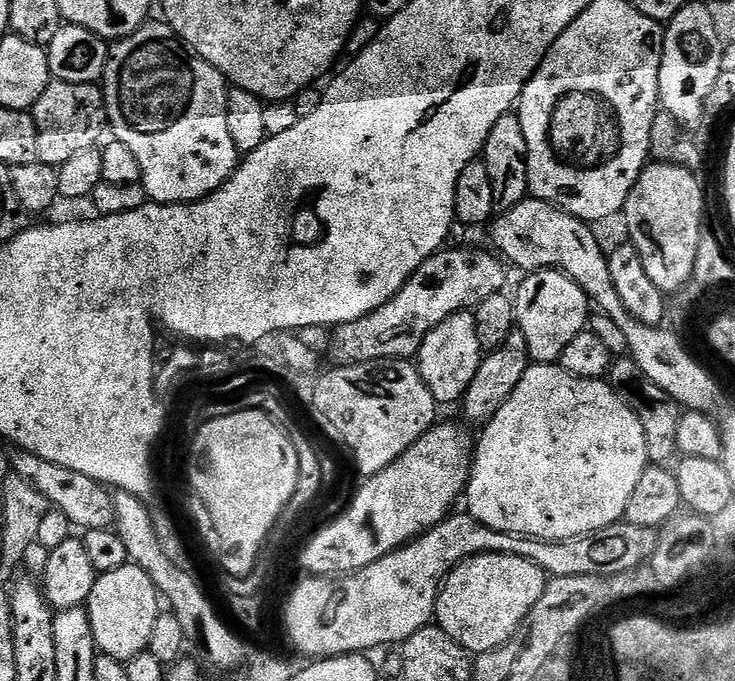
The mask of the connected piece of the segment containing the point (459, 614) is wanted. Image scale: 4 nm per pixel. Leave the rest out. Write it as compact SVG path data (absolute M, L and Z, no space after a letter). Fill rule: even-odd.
M482 552L478 556L471 556L468 560L460 561L456 569L444 579L444 586L440 589L440 597L436 603L435 623L465 652L493 652L502 648L525 627L525 621L538 605L548 581L546 573L526 558L501 552Z

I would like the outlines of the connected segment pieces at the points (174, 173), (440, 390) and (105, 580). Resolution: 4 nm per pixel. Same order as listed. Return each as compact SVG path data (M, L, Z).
M149 22L143 24L138 31L130 34L124 40L115 41L108 50L108 64L104 68L102 87L104 90L104 105L108 111L108 123L110 132L115 139L130 146L134 158L138 158L140 167L140 184L142 185L147 199L153 204L195 204L198 200L205 200L206 197L217 192L223 184L232 176L238 167L238 153L234 146L234 138L230 138L230 130L226 123L226 102L230 85L222 73L210 62L206 62L195 52L189 50L184 41L177 36L174 29L166 22Z
M471 311L455 312L453 316L446 318L446 322L426 334L418 353L418 367L422 382L426 382L437 405L459 405L463 401L470 382L474 382L474 374L478 374L481 359L476 317Z
M129 562L118 570L97 575L86 607L97 649L103 655L127 662L148 651L150 634L154 634L154 622L158 622L162 614L162 597L150 574Z

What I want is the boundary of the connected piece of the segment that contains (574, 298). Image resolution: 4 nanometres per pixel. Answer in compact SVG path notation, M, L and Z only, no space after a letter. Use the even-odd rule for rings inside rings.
M544 268L541 272L529 272L523 277L520 289L514 292L516 305L516 328L526 338L529 361L538 364L555 364L562 350L570 341L578 338L590 324L590 301L582 286L565 272Z

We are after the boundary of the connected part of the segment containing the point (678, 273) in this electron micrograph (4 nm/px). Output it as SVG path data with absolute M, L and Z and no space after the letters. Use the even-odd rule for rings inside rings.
M652 162L640 171L638 182L630 190L624 203L622 221L628 227L627 239L636 247L646 266L646 274L654 281L654 286L665 294L675 294L691 282L694 274L695 258L698 255L698 242L706 229L704 223L704 192L700 180L691 168L679 162Z

